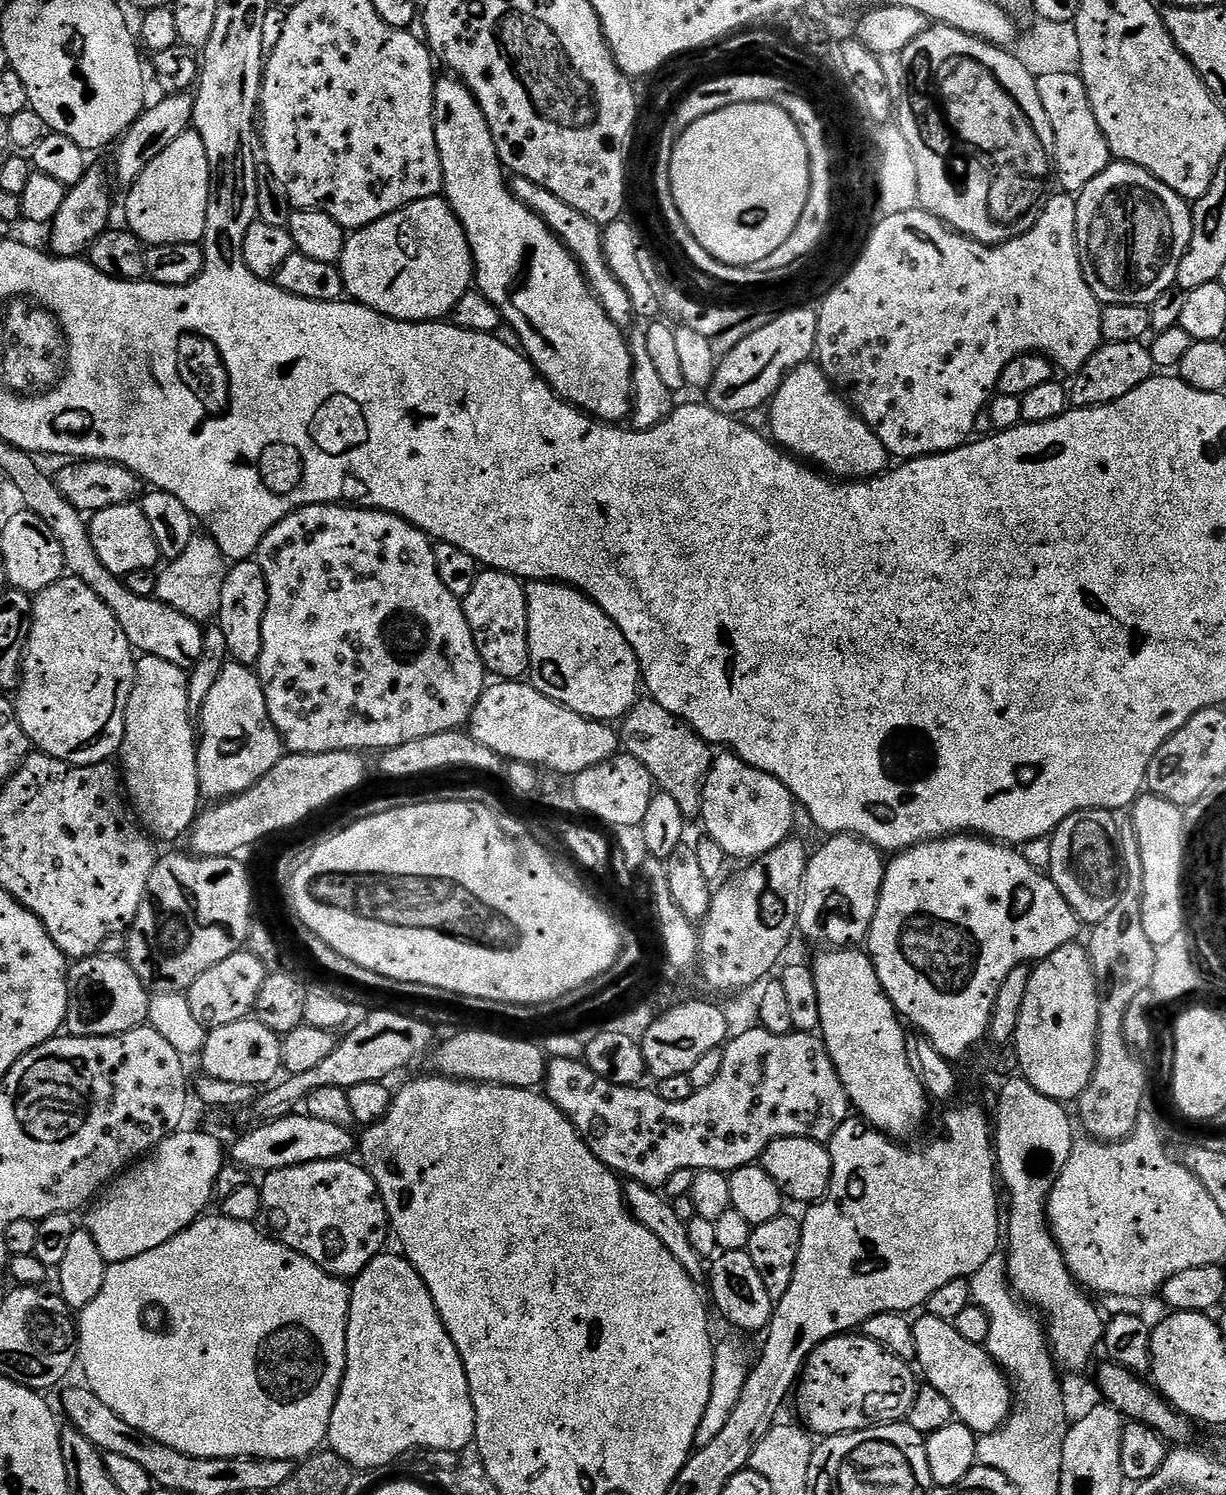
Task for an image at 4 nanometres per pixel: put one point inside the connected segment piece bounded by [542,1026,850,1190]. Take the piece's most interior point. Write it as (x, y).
(771, 1086)

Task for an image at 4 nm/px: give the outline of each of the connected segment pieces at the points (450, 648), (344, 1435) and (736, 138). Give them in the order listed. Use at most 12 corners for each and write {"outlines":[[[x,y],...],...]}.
{"outlines":[[[311,504],[254,559],[289,753],[467,725],[486,669],[433,541]],[[418,1270],[351,1281],[327,1447],[353,1469],[476,1438]],[[776,102],[675,137],[670,186],[718,262],[794,234],[808,147]]]}

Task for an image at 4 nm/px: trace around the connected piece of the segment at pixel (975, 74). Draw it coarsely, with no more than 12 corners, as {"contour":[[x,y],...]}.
{"contour":[[933,23],[898,127],[918,204],[1004,244],[1038,222],[1054,130],[1019,55]]}

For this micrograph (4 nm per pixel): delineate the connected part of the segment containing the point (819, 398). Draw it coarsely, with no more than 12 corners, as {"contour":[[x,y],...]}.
{"contour":[[819,363],[770,401],[785,452],[832,478],[871,478],[888,451]]}

